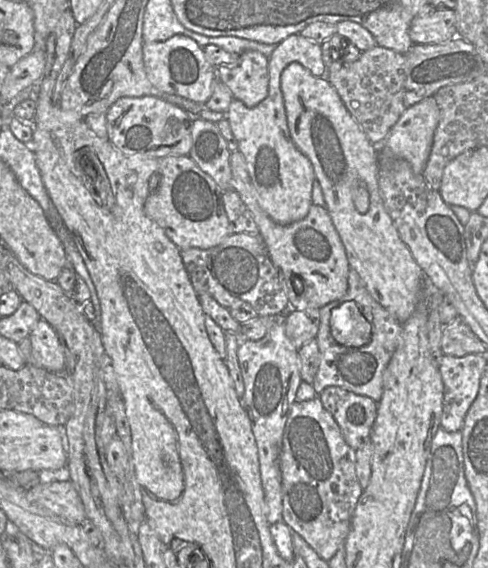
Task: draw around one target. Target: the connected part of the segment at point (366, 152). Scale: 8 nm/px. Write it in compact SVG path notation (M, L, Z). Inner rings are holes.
M294 62L282 71L280 88L291 138L313 166L315 179L322 189L324 207L341 238L351 270L359 275L371 296L404 324L420 307L422 299L426 296L425 289L429 282L385 210L378 187L377 146L368 139L327 79L312 75L301 64ZM356 179L366 184L370 196L370 205L365 213L359 212L353 202L352 185Z

